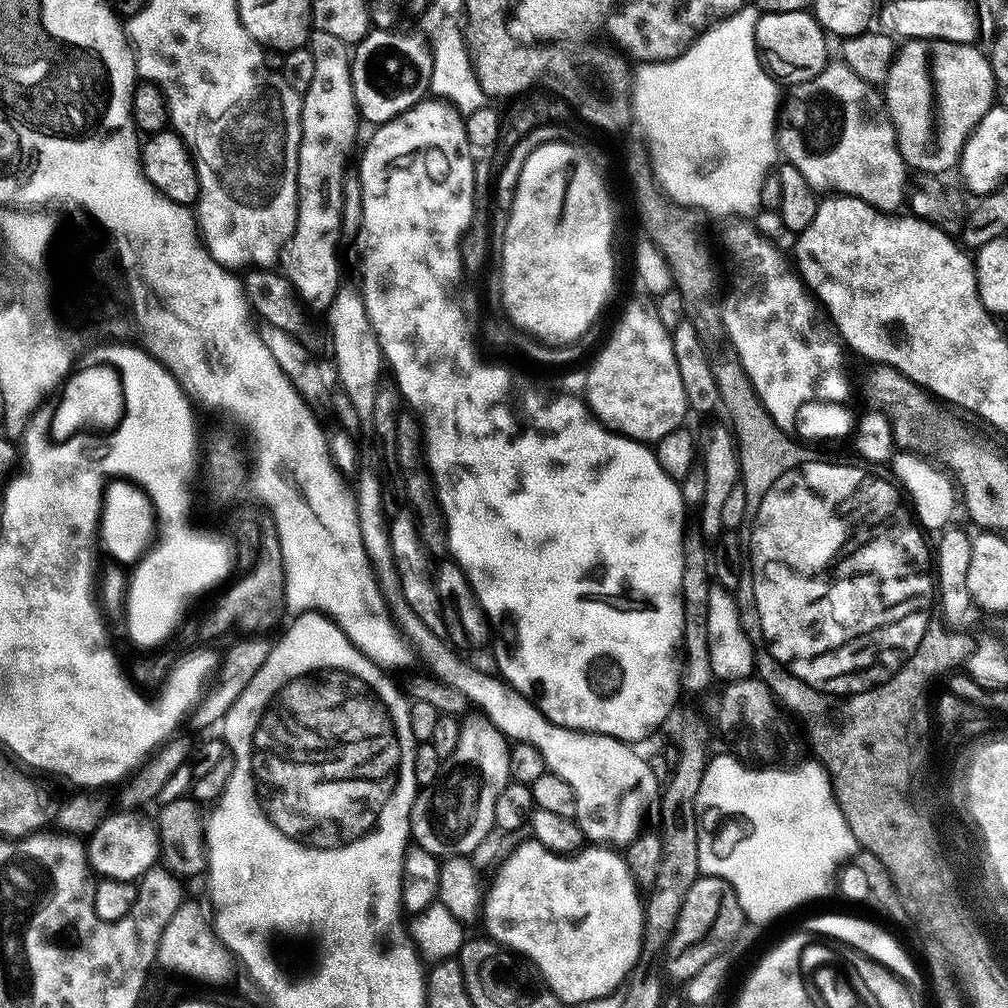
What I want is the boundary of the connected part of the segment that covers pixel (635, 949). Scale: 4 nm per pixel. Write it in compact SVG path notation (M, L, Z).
M525 838L501 862L492 885L487 885L482 896L482 920L484 916L484 928L488 931L485 933L527 961L564 1006L578 1006L590 1002L590 998L617 991L640 963L640 949L644 946L644 905L641 895L636 894L638 885L630 874L627 859L611 846L587 847L571 860Z

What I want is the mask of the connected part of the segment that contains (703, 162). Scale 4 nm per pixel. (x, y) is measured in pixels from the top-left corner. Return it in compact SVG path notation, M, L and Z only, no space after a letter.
M745 6L738 9L733 16L725 16L723 20L716 21L711 28L701 32L688 49L675 56L672 60L657 60L644 62L640 68L631 73L630 95L632 97L632 119L635 127L644 131L644 140L648 143L647 159L652 166L652 172L656 176L656 182L669 198L676 204L683 204L685 208L703 210L709 217L732 216L736 218L748 218L752 211L761 207L763 184L773 171L778 160L778 145L776 143L776 122L778 119L778 96L776 100L777 81L768 75L768 69L760 61L760 52L756 48L756 23L761 16L761 11L755 6Z

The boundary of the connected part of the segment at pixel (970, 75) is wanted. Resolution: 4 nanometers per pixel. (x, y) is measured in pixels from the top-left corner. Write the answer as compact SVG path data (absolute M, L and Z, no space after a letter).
M909 40L899 45L882 85L884 107L896 128L896 141L909 169L920 174L945 174L957 167L968 136L994 106L996 79L992 62L979 52L976 44L959 44L945 40Z

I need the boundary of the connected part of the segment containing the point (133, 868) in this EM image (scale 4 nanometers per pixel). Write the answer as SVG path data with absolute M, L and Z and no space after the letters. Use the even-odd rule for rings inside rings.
M116 810L116 813L105 815L96 831L87 837L86 847L88 849L88 863L91 864L93 873L105 880L130 880L139 881L140 877L146 875L151 868L157 867L161 859L160 838L157 825L147 820L136 810Z

